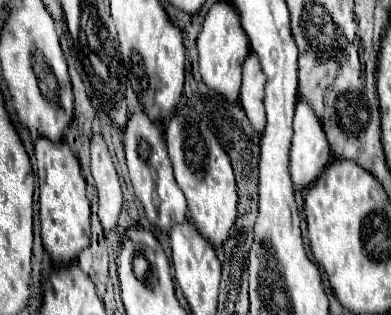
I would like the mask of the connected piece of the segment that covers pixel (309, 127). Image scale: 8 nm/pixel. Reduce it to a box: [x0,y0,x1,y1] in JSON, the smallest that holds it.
[291,97,331,189]

